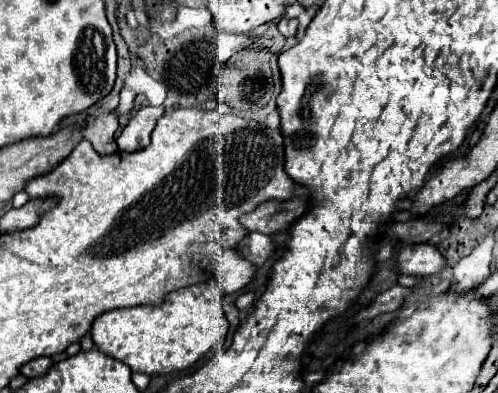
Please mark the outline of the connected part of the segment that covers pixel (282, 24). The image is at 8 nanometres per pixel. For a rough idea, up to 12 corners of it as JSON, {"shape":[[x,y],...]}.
{"shape":[[282,18],[278,30],[292,38],[298,30],[298,20]]}

